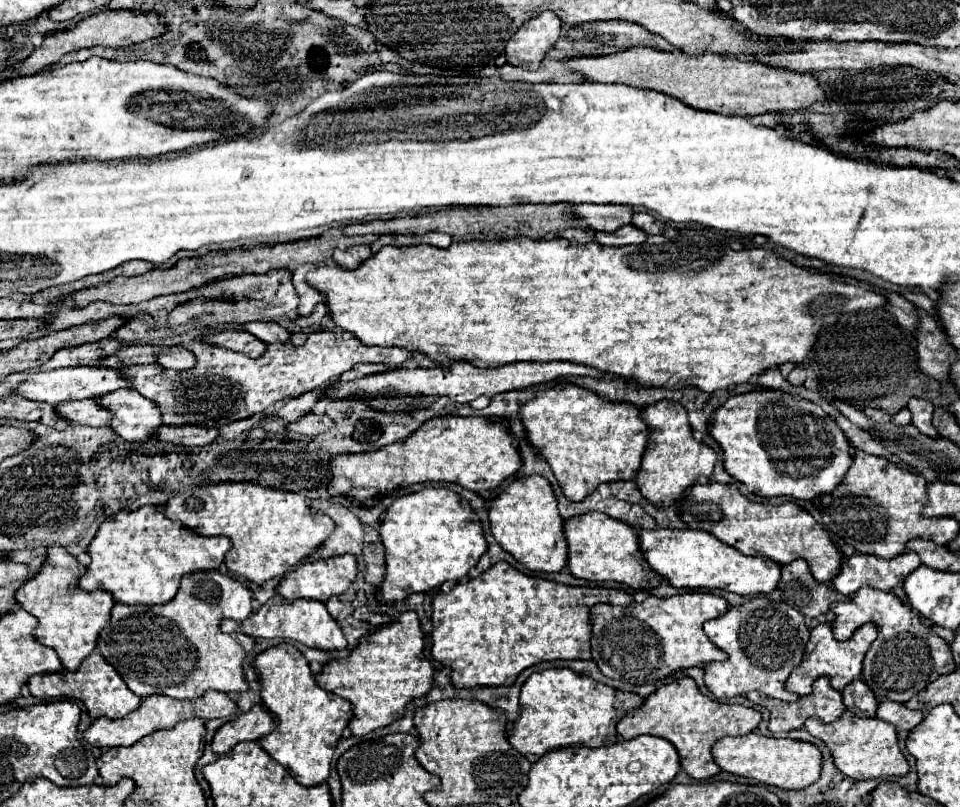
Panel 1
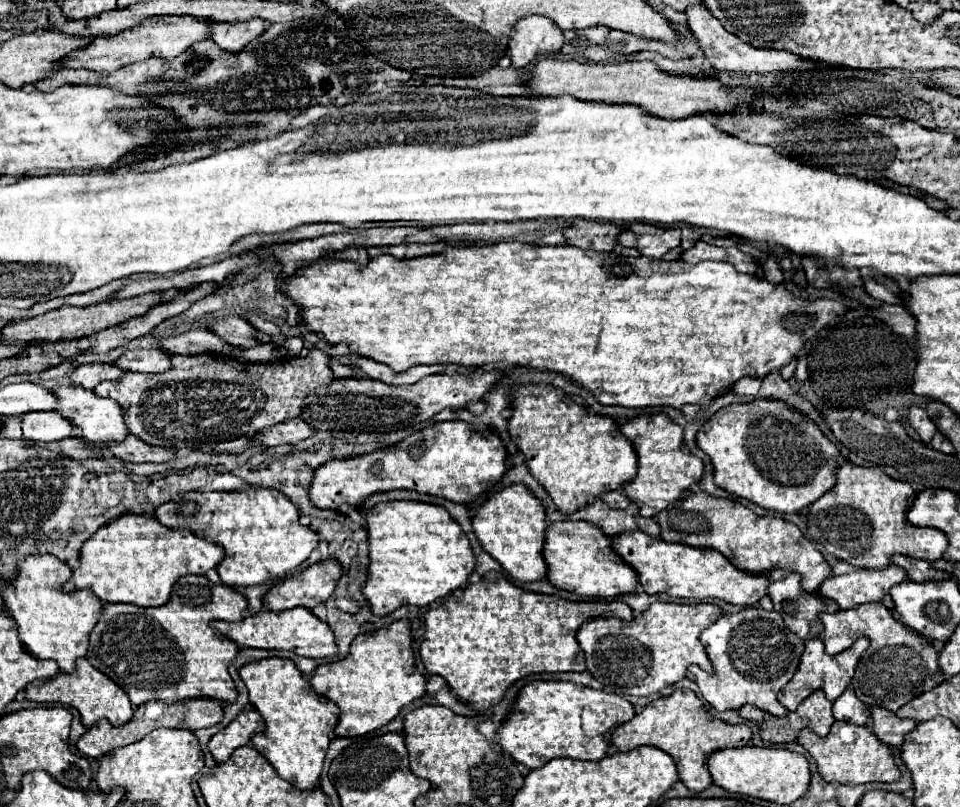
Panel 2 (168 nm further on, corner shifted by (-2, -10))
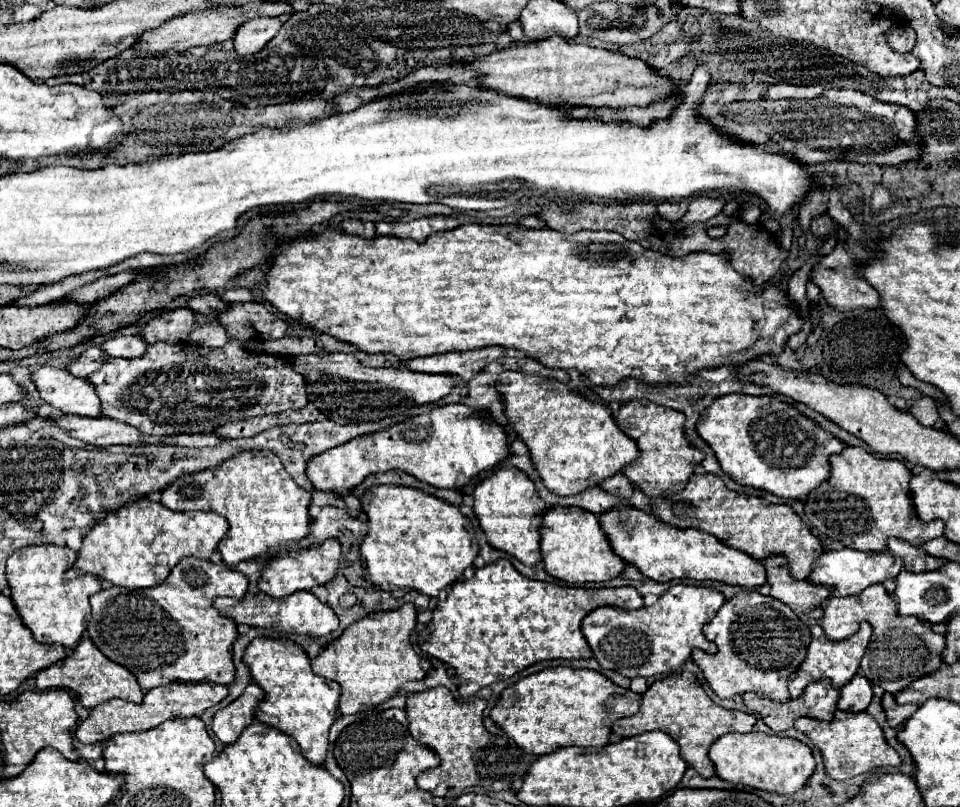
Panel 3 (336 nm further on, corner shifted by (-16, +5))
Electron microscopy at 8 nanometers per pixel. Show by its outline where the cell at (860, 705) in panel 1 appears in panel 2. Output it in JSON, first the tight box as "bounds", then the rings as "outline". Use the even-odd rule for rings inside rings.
{"bounds":[834,689,870,725],"outline":[[[846,689],[836,701],[834,701],[834,719],[848,721],[854,725],[866,725],[870,719],[868,707],[854,695],[852,689]]]}

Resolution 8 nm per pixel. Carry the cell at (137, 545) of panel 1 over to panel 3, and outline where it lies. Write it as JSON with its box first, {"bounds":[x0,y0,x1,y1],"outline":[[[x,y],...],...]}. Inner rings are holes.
{"bounds":[74,498,228,588],"outline":[[[140,498],[134,502],[124,504],[118,510],[112,510],[104,514],[92,530],[84,536],[82,548],[78,550],[78,558],[74,562],[74,570],[80,570],[82,574],[94,574],[98,578],[104,578],[112,582],[114,586],[124,586],[124,588],[150,588],[152,584],[160,584],[166,580],[168,572],[176,566],[186,556],[194,558],[210,558],[210,554],[216,550],[218,542],[224,538],[228,532],[228,522],[224,516],[216,512],[172,512],[160,502]]]}

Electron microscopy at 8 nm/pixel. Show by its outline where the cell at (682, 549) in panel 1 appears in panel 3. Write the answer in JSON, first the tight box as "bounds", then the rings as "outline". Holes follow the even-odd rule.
{"bounds":[598,504,766,588],"outline":[[[628,504],[614,506],[612,510],[600,514],[598,520],[600,528],[604,530],[604,536],[610,542],[612,552],[626,560],[626,564],[636,566],[646,578],[654,582],[716,580],[724,584],[738,584],[744,588],[766,584],[764,566],[758,560],[722,544],[720,540],[702,530],[674,528],[656,520],[652,514],[646,514]]]}

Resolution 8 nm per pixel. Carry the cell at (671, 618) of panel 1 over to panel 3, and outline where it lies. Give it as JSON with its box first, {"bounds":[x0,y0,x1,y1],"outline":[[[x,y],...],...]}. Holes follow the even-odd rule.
{"bounds":[582,584,726,678],"outline":[[[678,584],[664,592],[650,608],[596,608],[582,620],[582,634],[590,644],[594,658],[606,670],[616,670],[628,678],[650,678],[658,674],[668,674],[674,668],[682,666],[690,658],[690,652],[694,648],[716,654],[716,646],[710,644],[710,640],[704,640],[702,628],[716,616],[724,600],[726,598],[714,588]]]}

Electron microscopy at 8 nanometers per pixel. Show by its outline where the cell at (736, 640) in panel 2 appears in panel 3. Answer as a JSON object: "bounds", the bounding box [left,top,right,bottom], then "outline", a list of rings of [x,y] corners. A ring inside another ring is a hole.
{"bounds":[692,590,810,702],"outline":[[[756,590],[740,592],[722,604],[714,620],[706,624],[704,636],[718,646],[718,652],[706,654],[702,650],[694,650],[692,660],[720,698],[756,692],[758,696],[774,702],[790,700],[786,682],[806,656],[810,628],[798,620],[786,604],[772,596],[762,596]]]}

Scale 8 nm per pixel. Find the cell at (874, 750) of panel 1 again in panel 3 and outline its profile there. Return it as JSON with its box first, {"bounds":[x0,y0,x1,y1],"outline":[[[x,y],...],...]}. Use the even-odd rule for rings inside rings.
{"bounds":[794,710,900,780],"outline":[[[836,710],[836,716],[832,722],[820,722],[814,718],[798,718],[794,722],[794,728],[804,732],[812,744],[820,750],[824,758],[826,774],[834,780],[846,780],[864,772],[870,772],[872,768],[896,768],[900,766],[900,756],[894,748],[888,746],[884,740],[882,728],[868,712],[842,712]]]}

